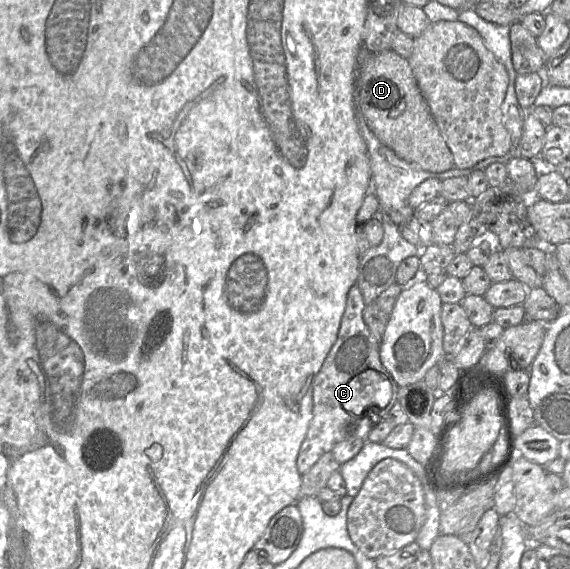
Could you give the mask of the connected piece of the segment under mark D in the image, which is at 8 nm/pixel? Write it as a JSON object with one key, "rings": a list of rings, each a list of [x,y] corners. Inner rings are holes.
{"rings":[[[365,46],[359,49],[354,83],[354,111],[356,119],[357,116],[362,116],[381,143],[413,166],[433,173],[442,173],[454,168],[453,154],[417,85],[408,60],[393,50],[369,52]]]}

